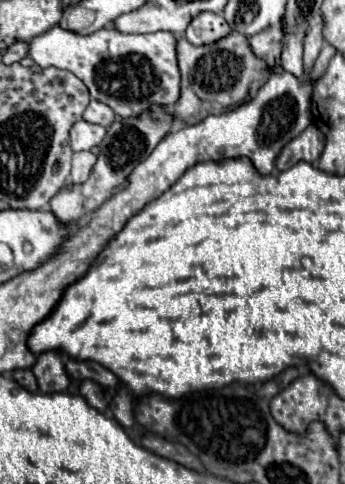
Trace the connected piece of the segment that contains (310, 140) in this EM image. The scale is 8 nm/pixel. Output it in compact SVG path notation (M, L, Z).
M310 124L300 136L296 136L292 142L288 142L282 148L276 160L276 168L282 172L300 160L316 162L322 150L324 150L324 134L314 124Z

